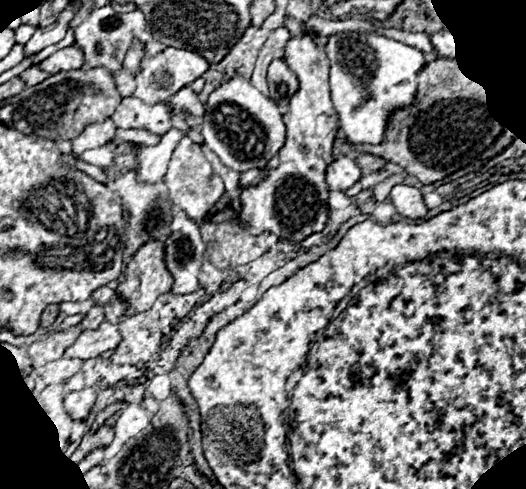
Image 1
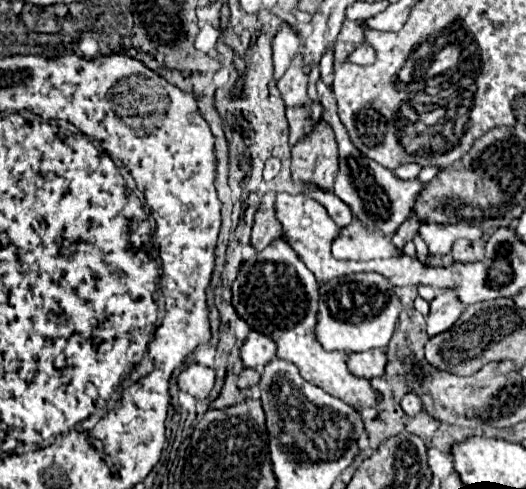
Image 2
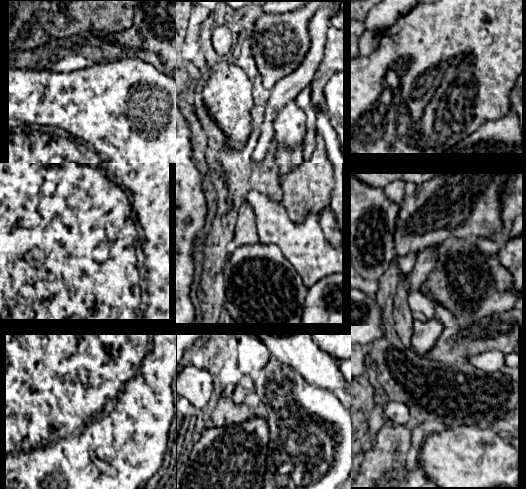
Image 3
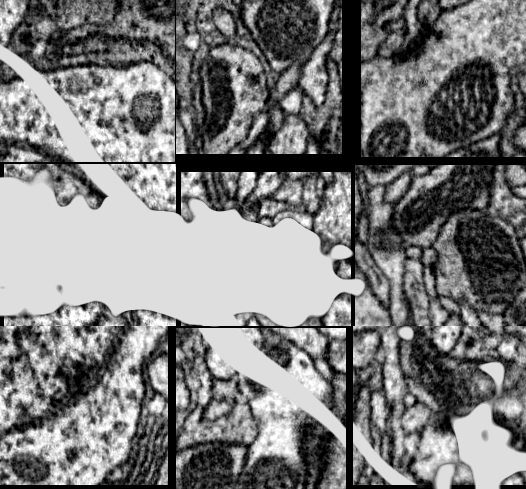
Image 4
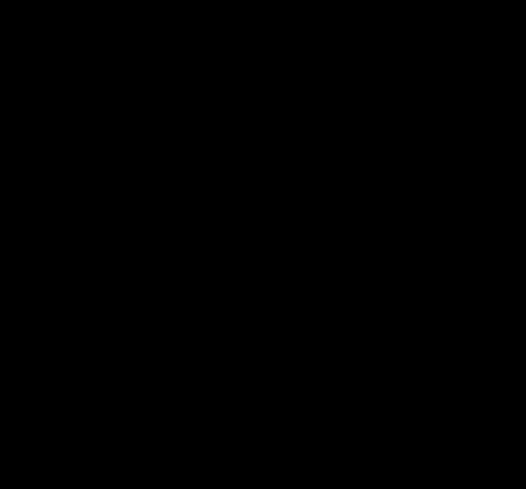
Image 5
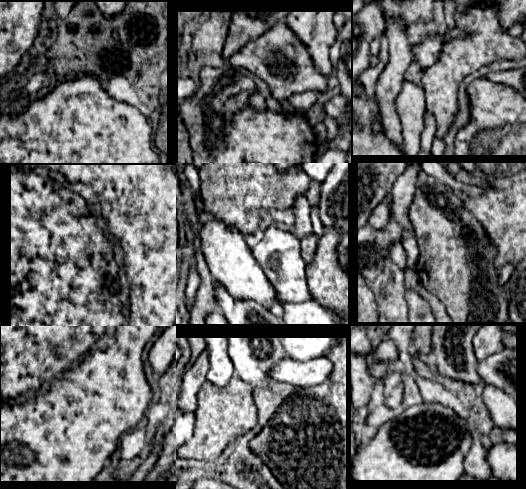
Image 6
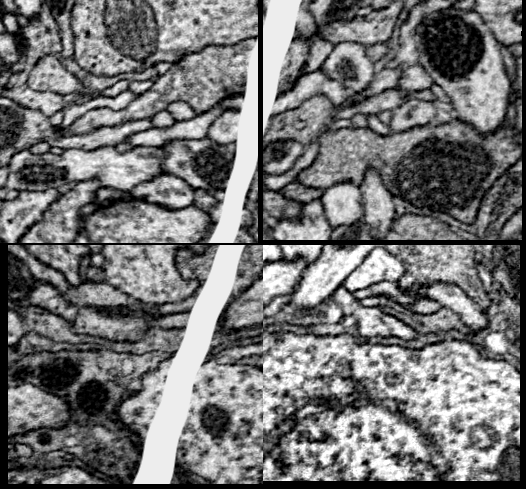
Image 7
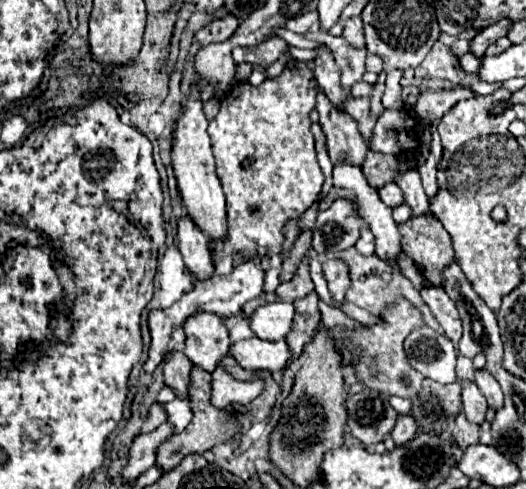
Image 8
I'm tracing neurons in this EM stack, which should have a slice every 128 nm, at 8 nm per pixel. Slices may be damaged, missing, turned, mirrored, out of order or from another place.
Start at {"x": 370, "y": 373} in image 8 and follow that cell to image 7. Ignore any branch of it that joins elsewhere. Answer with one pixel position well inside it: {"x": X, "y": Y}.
{"x": 387, "y": 78}

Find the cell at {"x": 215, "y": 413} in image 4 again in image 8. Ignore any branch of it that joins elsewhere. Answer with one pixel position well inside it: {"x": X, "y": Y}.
{"x": 210, "y": 427}

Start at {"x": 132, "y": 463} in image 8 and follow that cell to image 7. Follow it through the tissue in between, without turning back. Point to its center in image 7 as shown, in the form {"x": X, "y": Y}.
{"x": 446, "y": 294}

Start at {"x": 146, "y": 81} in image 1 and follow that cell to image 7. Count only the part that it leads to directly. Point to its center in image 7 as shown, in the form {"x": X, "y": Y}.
{"x": 414, "y": 77}

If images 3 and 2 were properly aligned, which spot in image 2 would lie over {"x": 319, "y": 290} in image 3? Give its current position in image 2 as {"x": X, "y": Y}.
{"x": 329, "y": 294}

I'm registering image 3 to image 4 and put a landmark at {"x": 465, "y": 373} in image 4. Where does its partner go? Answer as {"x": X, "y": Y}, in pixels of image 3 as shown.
{"x": 442, "y": 388}

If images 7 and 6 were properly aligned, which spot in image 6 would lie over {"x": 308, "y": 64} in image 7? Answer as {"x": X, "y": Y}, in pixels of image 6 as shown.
{"x": 442, "y": 302}

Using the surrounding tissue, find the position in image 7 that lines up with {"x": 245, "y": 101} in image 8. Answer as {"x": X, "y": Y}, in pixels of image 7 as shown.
{"x": 118, "y": 273}

